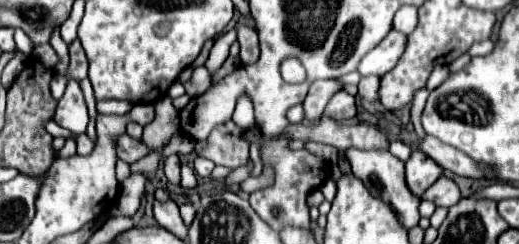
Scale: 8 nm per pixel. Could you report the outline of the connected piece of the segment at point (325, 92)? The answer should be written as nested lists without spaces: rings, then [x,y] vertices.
[[[313,81],[309,87],[309,93],[307,93],[307,99],[303,103],[305,119],[319,119],[319,115],[323,113],[329,99],[337,93],[337,89],[341,89],[339,81],[327,81],[327,83],[325,81]]]

